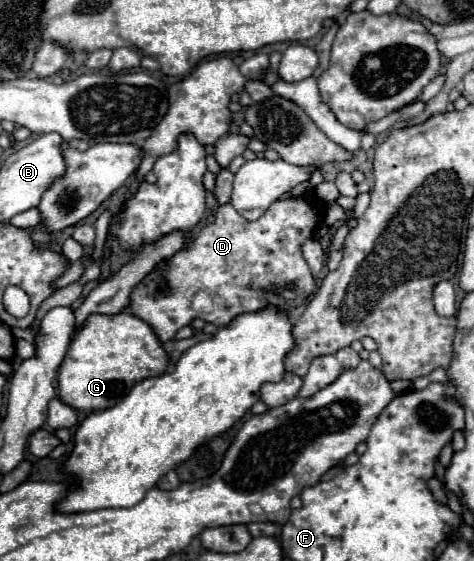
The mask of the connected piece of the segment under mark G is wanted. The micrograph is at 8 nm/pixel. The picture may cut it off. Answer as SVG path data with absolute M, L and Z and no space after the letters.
M128 312L112 316L92 314L70 338L68 352L58 368L58 398L76 410L102 410L118 404L138 380L158 376L168 366L164 352L154 330Z

